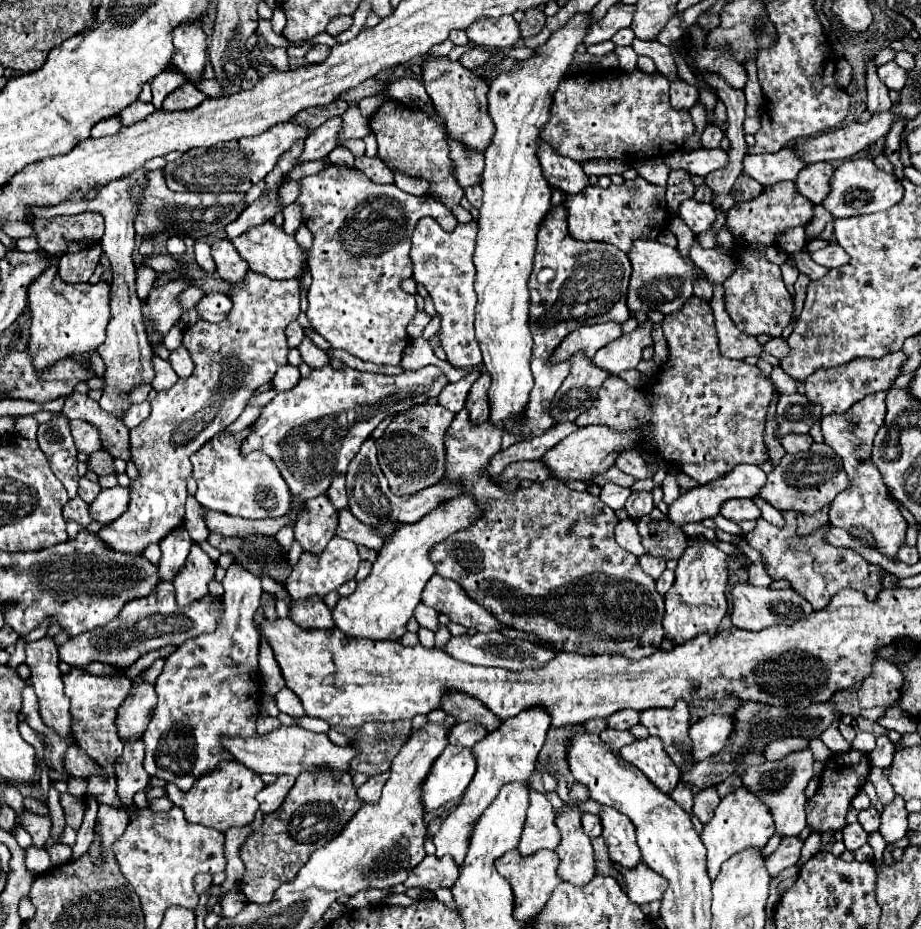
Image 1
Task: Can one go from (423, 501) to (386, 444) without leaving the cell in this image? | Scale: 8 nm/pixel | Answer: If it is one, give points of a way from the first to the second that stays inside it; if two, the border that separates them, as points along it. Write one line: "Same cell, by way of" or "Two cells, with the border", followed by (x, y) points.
Two cells, with the border (376, 438), (379, 467), (387, 478), (389, 489), (395, 495), (415, 495), (415, 493), (419, 493), (419, 491), (442, 480)

